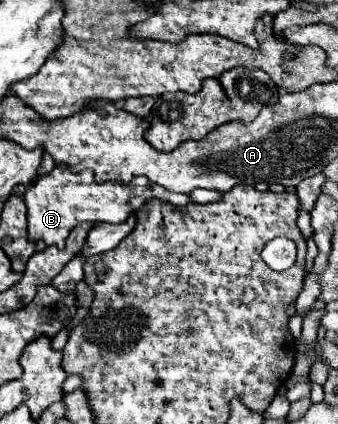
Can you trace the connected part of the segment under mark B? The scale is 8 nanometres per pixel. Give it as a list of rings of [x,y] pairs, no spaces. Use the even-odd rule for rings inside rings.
[[[57,164],[49,174],[39,176],[31,188],[25,192],[27,200],[27,226],[29,226],[29,240],[37,242],[43,240],[47,246],[55,244],[60,249],[65,248],[67,236],[79,222],[123,222],[129,212],[141,208],[149,198],[159,198],[171,202],[175,206],[189,206],[193,204],[189,194],[167,192],[157,184],[151,184],[145,176],[135,176],[127,184],[119,182],[103,182],[97,184],[91,172],[81,170],[73,172],[63,164]]]

